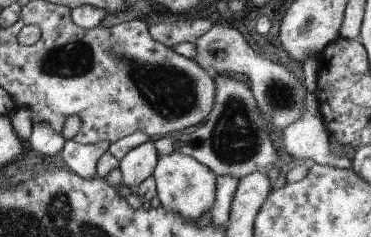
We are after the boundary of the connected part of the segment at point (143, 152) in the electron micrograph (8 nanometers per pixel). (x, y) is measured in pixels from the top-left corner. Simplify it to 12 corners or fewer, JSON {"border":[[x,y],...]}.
{"border":[[151,140],[119,163],[121,185],[134,191],[153,176],[159,155]]}

